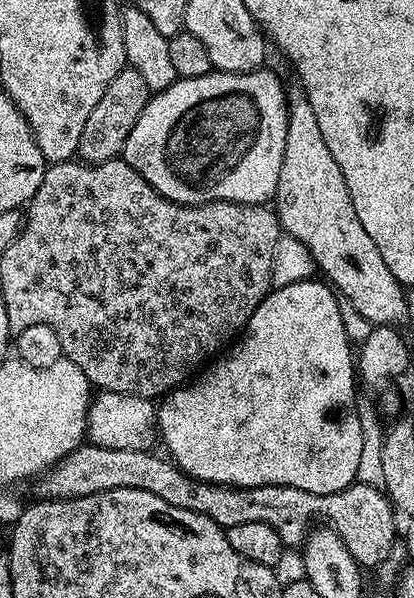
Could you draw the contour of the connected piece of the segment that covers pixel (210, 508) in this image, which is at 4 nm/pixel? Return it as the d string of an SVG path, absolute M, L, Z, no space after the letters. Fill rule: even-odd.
M83 445L80 446L79 450L69 453L63 459L60 459L58 463L53 467L48 467L42 475L38 476L37 482L39 483L35 487L35 491L40 500L44 499L76 499L77 497L89 497L93 493L105 493L109 489L145 489L145 493L153 493L153 497L161 497L161 501L169 501L169 505L177 505L177 509L189 509L193 513L201 513L207 515L221 528L232 527L233 525L243 525L245 521L261 521L265 525L269 525L273 529L277 529L277 537L281 537L284 548L291 549L291 547L298 548L302 544L303 540L307 538L309 534L309 526L307 522L310 521L314 515L324 515L326 522L330 526L334 527L335 532L341 537L341 541L345 541L345 549L349 549L349 553L354 557L360 565L360 568L368 569L367 567L378 568L383 560L391 550L392 544L397 539L397 531L395 534L395 518L397 518L397 512L394 507L391 506L390 499L387 498L386 494L380 488L370 487L368 484L361 482L354 482L351 486L346 487L343 491L338 491L332 495L314 495L313 493L305 493L301 489L293 489L292 487L274 487L273 485L265 485L264 487L222 487L219 483L202 483L199 479L192 479L190 475L187 475L184 471L180 471L174 463L171 462L170 458L164 457L162 454L154 455L153 452L147 451L148 449L109 449L108 447L97 447L94 445Z

